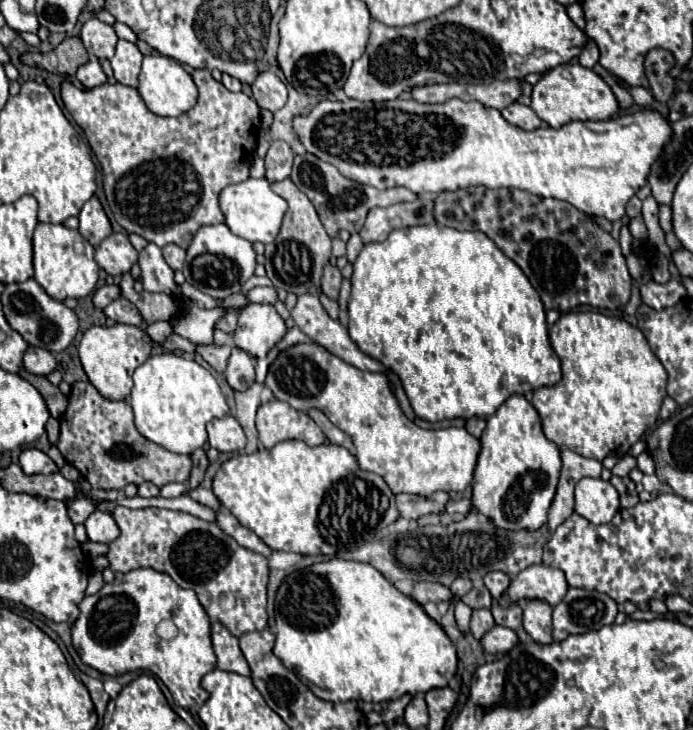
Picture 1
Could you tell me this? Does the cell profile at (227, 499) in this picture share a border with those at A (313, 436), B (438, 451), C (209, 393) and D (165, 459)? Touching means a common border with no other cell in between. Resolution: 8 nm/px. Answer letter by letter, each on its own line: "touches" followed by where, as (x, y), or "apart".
A: touches (292, 439)
B: touches (374, 473)
C: apart
D: apart

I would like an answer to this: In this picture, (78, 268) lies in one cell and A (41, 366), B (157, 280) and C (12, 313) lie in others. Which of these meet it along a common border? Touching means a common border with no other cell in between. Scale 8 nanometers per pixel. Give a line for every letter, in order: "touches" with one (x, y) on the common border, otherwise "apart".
A: apart
B: apart
C: touches (46, 291)

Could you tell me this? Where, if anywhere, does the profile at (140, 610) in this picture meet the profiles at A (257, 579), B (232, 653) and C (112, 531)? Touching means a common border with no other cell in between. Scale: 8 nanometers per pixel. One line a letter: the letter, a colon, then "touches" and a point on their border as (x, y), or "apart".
A: touches (176, 583)
B: touches (212, 645)
C: apart

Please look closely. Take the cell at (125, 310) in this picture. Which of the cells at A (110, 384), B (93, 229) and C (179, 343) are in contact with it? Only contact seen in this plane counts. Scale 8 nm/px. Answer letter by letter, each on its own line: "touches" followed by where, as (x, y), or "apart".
A: touches (130, 324)
B: apart
C: apart

